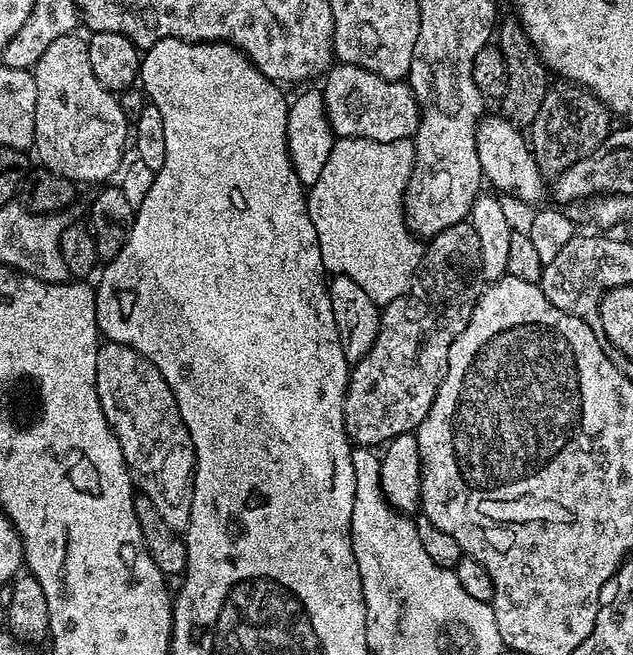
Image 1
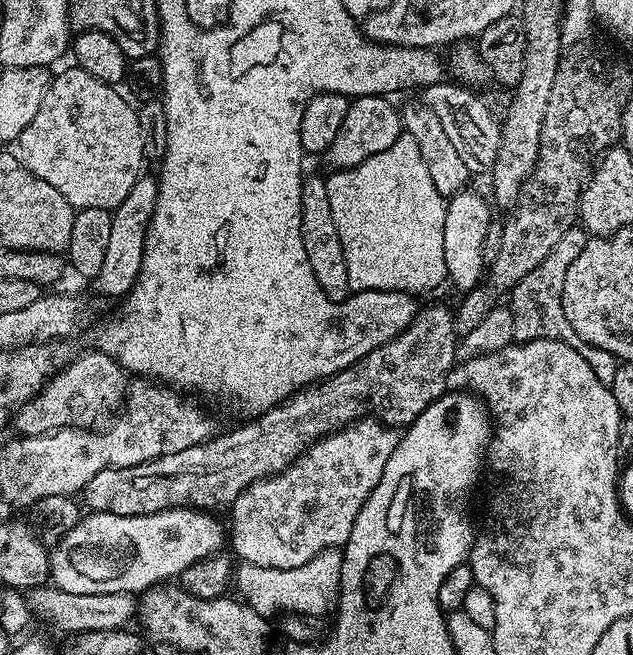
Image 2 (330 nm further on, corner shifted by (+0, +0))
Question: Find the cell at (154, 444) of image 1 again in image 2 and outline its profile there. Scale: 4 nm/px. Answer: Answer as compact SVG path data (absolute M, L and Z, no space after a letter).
M91 351L85 356L77 355L54 373L43 390L14 413L14 428L16 424L15 431L19 435L45 436L60 428L92 428L95 420L102 419L107 412L115 413L123 405L126 395L124 369L104 352Z

